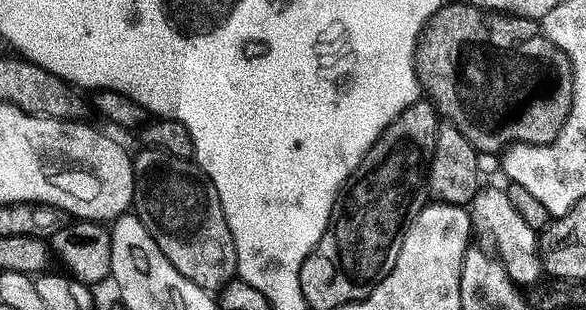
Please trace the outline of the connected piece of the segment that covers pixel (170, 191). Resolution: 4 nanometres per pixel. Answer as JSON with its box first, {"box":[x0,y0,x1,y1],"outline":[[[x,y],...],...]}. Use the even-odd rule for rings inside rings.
{"box":[133,148,240,294],"outline":[[[146,148],[141,152],[140,156],[137,155],[133,159],[136,174],[135,211],[141,220],[150,221],[154,242],[158,242],[162,254],[170,258],[170,266],[174,266],[174,270],[178,270],[182,278],[190,278],[194,286],[202,286],[202,290],[219,294],[231,280],[237,279],[240,263],[234,234],[222,210],[222,202],[216,197],[215,188],[200,168],[189,159],[172,156],[166,151],[157,149]]]}

